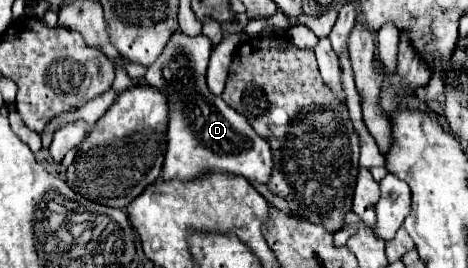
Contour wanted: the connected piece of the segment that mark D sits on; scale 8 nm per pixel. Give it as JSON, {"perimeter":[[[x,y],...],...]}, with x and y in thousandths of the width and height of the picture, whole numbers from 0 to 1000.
{"perimeter":[[[376,116],[342,213],[316,250],[312,317],[346,340],[359,377],[355,474],[355,593],[342,675],[385,668],[410,675],[449,646],[517,653],[530,675],[568,683],[581,646],[581,578],[564,519],[556,519],[534,459],[487,399],[474,362],[457,354],[440,317],[440,250],[453,198],[453,153],[440,131],[402,138]]]}

